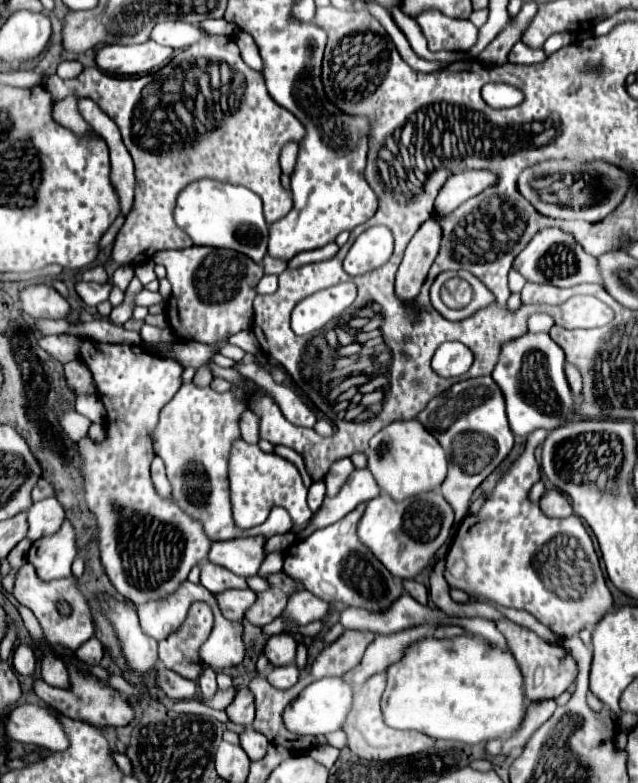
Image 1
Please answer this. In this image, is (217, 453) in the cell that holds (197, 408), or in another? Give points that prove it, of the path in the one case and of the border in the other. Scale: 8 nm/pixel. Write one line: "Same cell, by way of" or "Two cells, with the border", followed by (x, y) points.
Same cell, by way of (210, 417), (215, 442)

